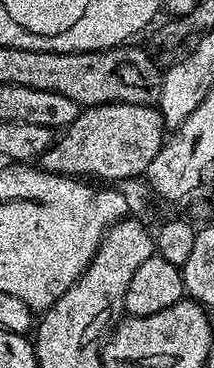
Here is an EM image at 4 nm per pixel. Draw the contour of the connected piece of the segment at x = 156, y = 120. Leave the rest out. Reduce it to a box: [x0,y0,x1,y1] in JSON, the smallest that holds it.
[40,103,168,183]

